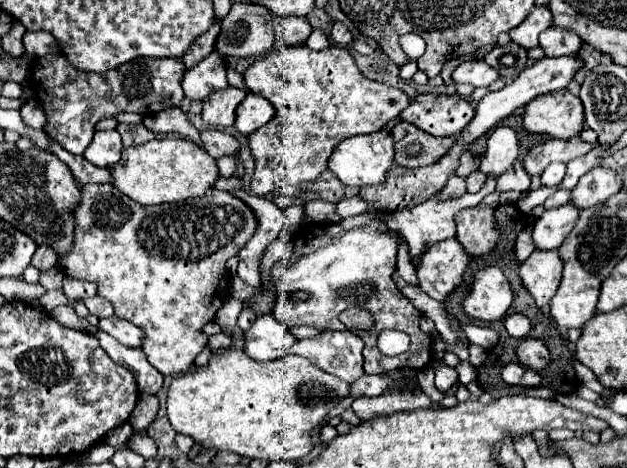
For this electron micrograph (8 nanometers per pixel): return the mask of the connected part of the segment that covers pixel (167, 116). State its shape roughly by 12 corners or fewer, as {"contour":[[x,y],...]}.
{"contour":[[180,107],[144,117],[152,133],[180,133],[200,145],[198,129]]}

